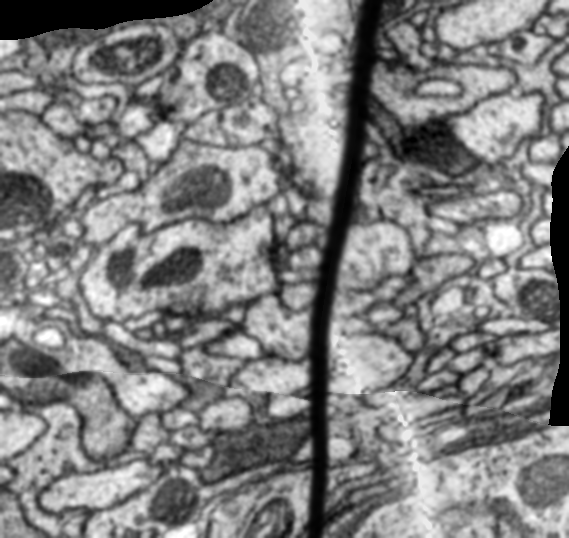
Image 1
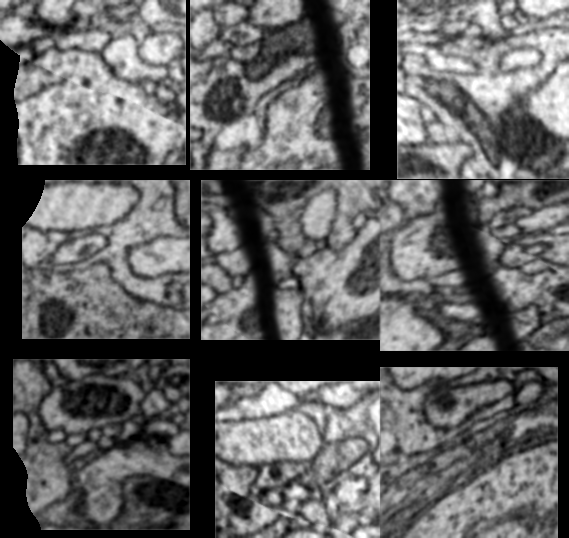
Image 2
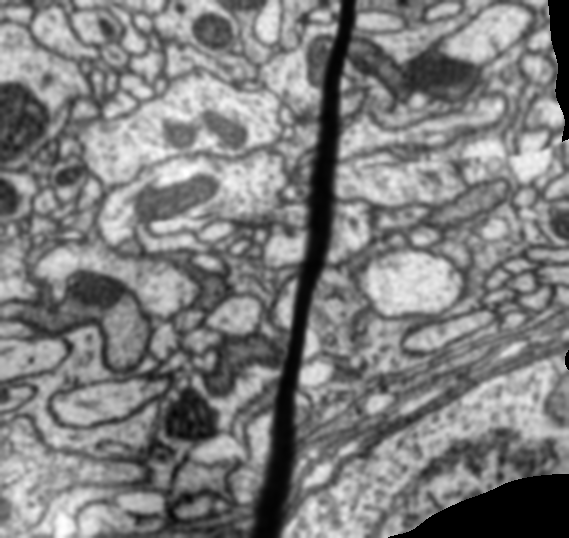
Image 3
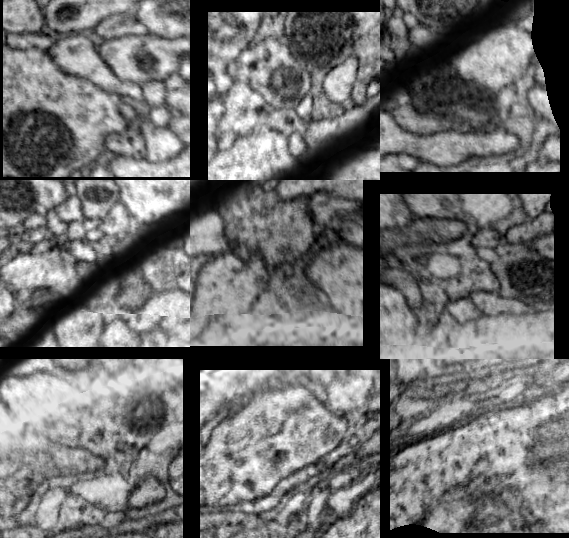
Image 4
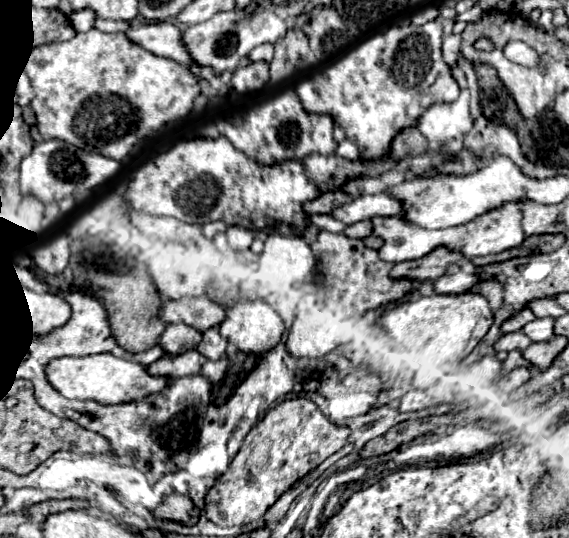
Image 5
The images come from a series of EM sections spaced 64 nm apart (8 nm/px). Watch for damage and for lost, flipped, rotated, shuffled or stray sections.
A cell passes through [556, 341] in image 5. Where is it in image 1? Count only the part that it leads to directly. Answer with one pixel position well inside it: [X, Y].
[472, 381]

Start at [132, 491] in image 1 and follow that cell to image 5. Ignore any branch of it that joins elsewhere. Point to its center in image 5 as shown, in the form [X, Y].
[99, 379]

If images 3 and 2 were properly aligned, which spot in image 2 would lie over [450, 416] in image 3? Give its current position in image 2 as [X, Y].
[476, 496]

